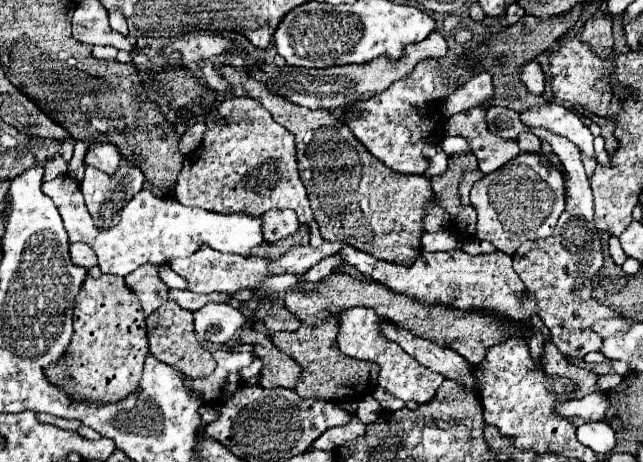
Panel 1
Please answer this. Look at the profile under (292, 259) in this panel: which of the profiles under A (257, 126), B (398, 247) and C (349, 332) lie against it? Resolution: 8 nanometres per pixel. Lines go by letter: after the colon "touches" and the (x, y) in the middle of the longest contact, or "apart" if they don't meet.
A: touches (317, 245)
B: touches (335, 241)
C: apart

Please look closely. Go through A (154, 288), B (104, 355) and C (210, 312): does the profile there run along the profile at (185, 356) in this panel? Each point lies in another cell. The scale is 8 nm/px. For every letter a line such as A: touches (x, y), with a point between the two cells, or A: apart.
A: touches (157, 307)
B: touches (146, 334)
C: touches (193, 324)

